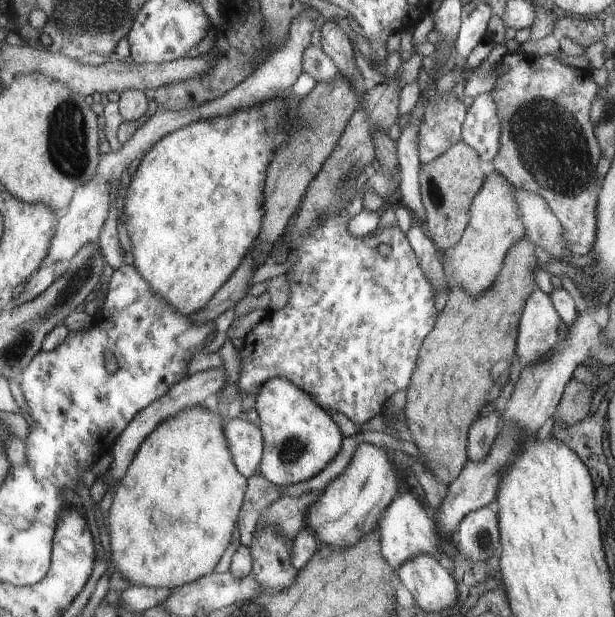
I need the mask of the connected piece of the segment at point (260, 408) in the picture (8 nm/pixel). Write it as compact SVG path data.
M285 378L266 381L257 392L255 404L259 416L262 456L258 472L276 487L285 487L318 474L339 451L341 432L318 405Z

